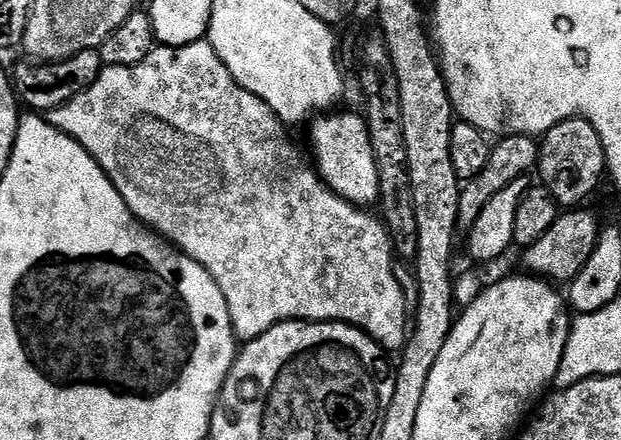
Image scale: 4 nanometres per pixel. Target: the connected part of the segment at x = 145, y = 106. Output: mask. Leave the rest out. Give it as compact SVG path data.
M210 41L190 43L184 47L165 47L157 45L149 53L149 57L145 57L145 61L141 61L141 65L137 65L136 67L104 67L103 72L99 74L97 82L89 89L85 89L85 93L73 97L65 105L61 105L55 111L50 112L49 122L51 122L57 130L64 131L66 135L73 137L73 141L80 143L81 146L93 156L97 161L97 165L107 174L109 181L117 189L117 193L121 193L125 205L135 214L136 219L138 219L140 223L150 227L152 231L162 235L168 243L184 251L188 257L193 261L197 261L207 270L209 277L213 277L213 281L217 281L221 293L225 293L225 305L229 305L229 317L231 318L231 324L235 330L236 340L250 341L256 339L265 334L269 329L273 329L279 323L290 323L292 321L330 321L333 323L348 323L350 327L358 327L360 331L364 331L364 333L370 335L371 338L383 348L384 352L402 352L403 346L407 343L407 336L409 334L409 304L407 295L401 289L401 285L397 285L397 277L395 276L397 259L393 254L391 235L388 233L386 227L383 226L382 218L376 217L370 210L357 207L354 203L345 201L337 193L333 193L328 189L323 178L319 176L319 172L316 171L314 166L309 162L308 156L306 154L303 156L302 153L295 148L294 141L287 136L288 128L285 126L283 120L275 116L273 109L269 109L269 105L265 105L265 101L261 101L261 97L257 97L253 93L249 93L249 89L237 85L233 73L229 73L229 69L225 69L221 57L217 57L217 53L213 49L213 45Z

